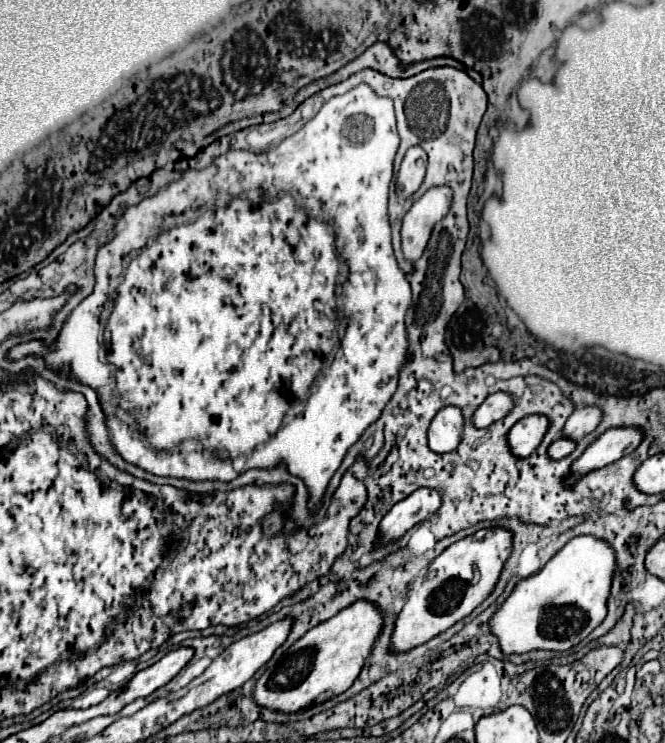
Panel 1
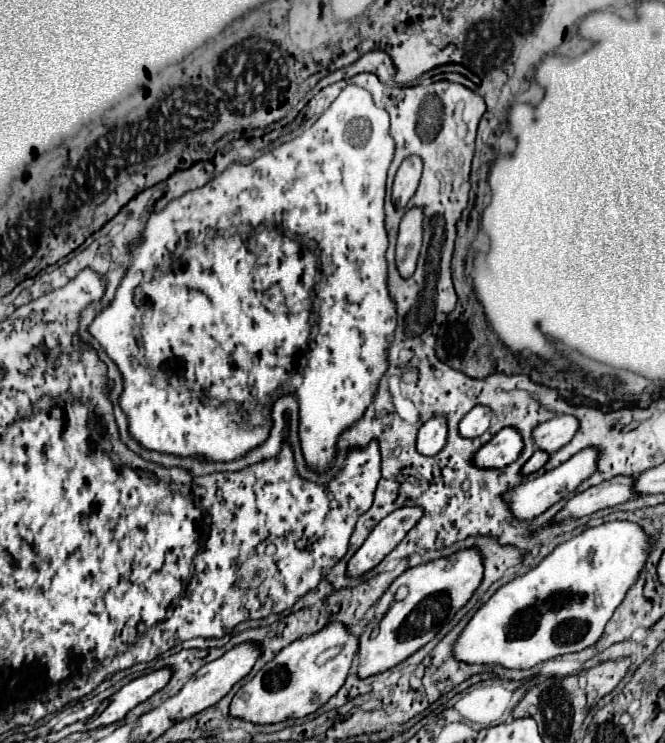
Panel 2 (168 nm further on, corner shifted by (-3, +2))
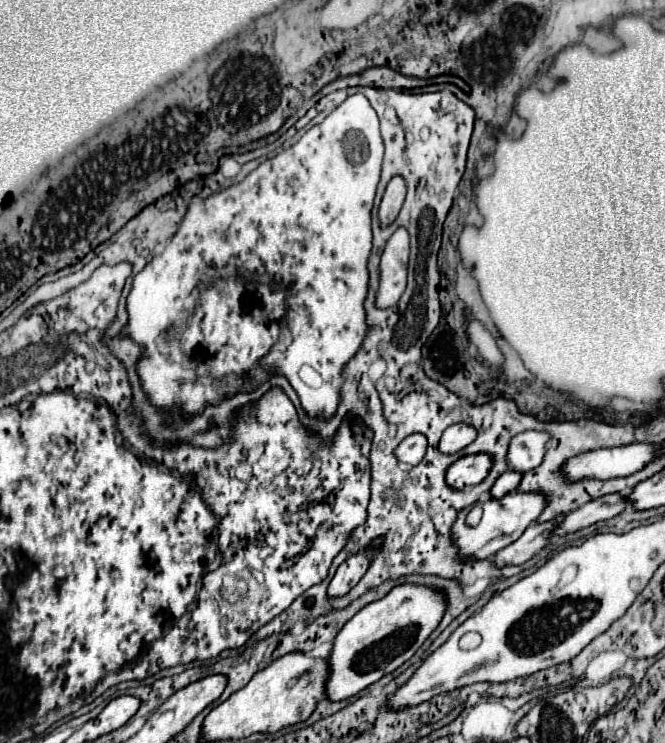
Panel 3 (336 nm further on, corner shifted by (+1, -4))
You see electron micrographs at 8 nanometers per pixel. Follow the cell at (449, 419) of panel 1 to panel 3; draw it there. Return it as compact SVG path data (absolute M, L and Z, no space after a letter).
M412 434L408 438L404 438L398 448L396 448L396 458L404 464L410 464L410 466L416 466L424 454L426 454L426 436L424 434Z

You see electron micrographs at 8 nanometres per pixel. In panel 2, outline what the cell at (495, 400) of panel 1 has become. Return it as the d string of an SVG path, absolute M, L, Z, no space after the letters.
M474 406L458 424L458 432L462 438L476 438L482 436L492 420L492 412L486 406Z

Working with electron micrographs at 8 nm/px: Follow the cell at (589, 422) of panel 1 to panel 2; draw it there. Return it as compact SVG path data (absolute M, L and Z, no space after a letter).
M554 416L542 424L538 424L532 432L534 446L548 454L556 452L564 444L568 444L578 430L578 420L574 416Z

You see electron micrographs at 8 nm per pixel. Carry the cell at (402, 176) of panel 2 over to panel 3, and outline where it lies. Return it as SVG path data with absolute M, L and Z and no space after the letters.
M394 176L386 186L386 192L384 192L380 208L378 208L382 226L388 226L396 220L404 198L406 198L406 180L402 176Z

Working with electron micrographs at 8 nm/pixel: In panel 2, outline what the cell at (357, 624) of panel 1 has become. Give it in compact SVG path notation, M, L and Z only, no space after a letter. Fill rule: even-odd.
M328 624L326 628L322 628L322 632L298 638L282 652L278 652L274 660L264 664L258 674L236 692L230 702L230 716L252 724L276 724L288 718L304 718L316 712L342 688L356 650L358 638L342 628L342 624ZM332 646L340 646L342 650L324 666L318 666L314 662L316 656ZM312 696L318 696L318 702L312 702Z

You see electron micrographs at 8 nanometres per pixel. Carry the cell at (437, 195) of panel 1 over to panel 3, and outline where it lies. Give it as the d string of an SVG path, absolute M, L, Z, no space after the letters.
M398 228L380 260L380 288L376 296L376 306L390 308L396 306L404 288L406 288L406 268L408 268L408 254L410 254L410 234L406 228Z

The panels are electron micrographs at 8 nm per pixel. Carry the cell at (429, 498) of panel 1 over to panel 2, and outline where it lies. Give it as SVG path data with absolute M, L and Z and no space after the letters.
M400 508L398 512L392 512L390 516L380 520L366 542L360 546L360 550L348 560L346 574L356 578L380 564L382 558L390 554L396 544L408 534L408 530L420 520L420 516L420 508Z

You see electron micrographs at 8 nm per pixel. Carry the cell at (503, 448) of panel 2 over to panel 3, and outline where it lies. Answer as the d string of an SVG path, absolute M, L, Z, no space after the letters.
M472 454L472 456L462 456L460 460L456 460L448 472L446 472L446 482L452 488L464 488L470 484L478 484L486 478L486 474L490 472L490 466L494 462L490 462L490 454Z

